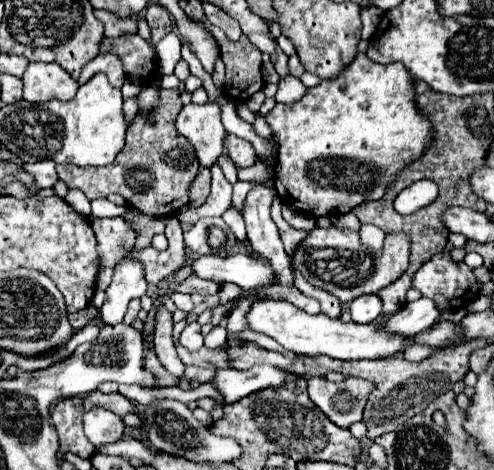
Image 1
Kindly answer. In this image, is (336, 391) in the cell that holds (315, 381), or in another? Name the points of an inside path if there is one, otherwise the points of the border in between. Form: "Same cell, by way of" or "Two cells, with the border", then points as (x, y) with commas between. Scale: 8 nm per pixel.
Same cell, by way of (325, 392)

